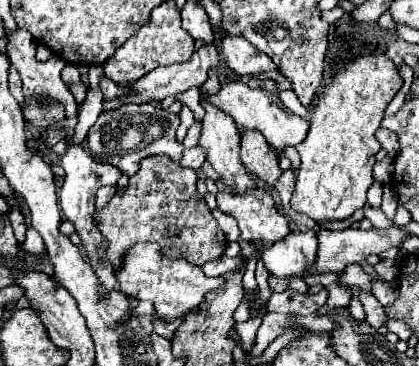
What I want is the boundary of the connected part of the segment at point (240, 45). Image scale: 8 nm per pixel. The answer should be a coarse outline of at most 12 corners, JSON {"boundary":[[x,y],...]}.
{"boundary":[[225,36],[221,54],[239,76],[277,70],[241,36]]}

